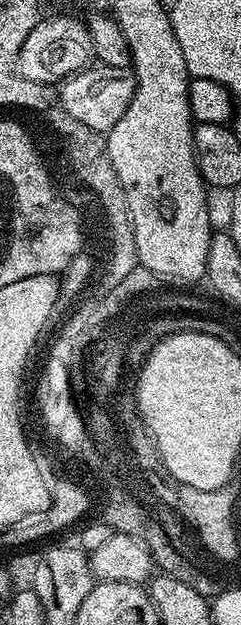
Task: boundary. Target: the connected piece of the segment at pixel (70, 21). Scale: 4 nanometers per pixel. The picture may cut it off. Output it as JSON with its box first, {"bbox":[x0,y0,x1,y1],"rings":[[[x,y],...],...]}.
{"bbox":[17,16,93,87],"rings":[[[42,16],[27,35],[21,54],[17,56],[19,73],[24,80],[50,87],[56,86],[74,73],[80,73],[93,60],[89,26],[82,18],[80,21],[77,17]]]}

